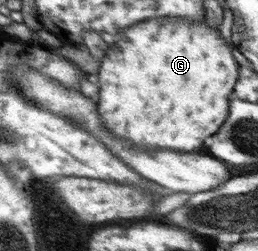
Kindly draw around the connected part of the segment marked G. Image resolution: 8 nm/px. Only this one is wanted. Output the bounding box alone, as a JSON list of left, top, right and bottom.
[97,16,240,152]

